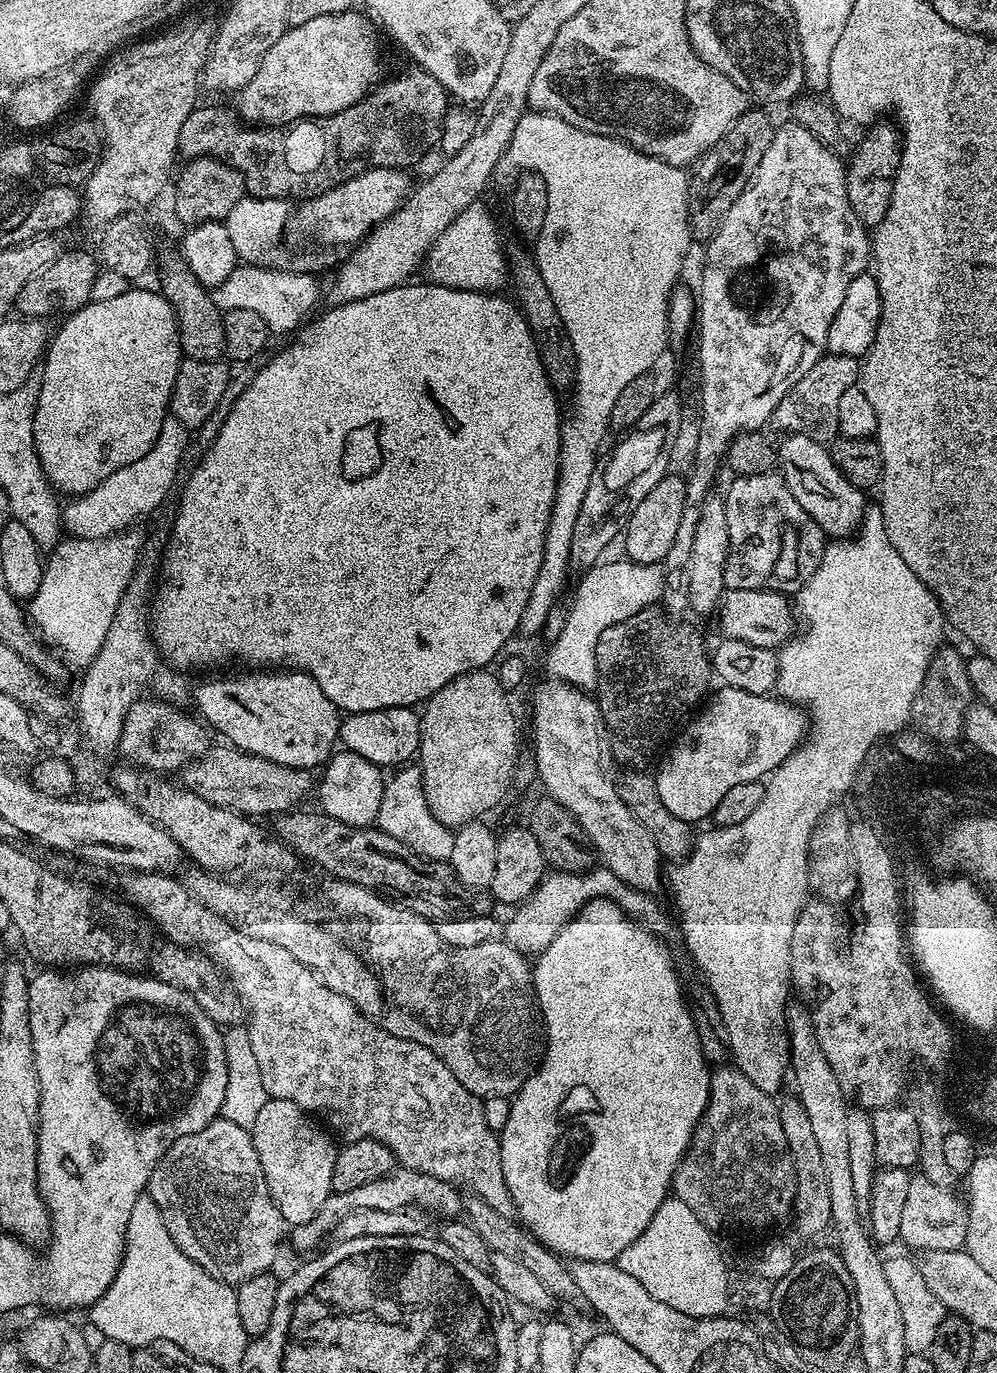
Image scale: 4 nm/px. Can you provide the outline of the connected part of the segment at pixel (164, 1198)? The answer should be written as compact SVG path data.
M217 1118L211 1120L202 1130L198 1130L198 1134L186 1134L186 1138L178 1138L178 1142L174 1142L174 1146L170 1146L170 1150L166 1150L166 1154L158 1162L158 1166L154 1166L154 1170L148 1179L146 1195L152 1199L154 1206L158 1206L158 1210L162 1214L162 1222L166 1226L166 1230L170 1230L170 1238L174 1238L178 1250L182 1250L182 1254L186 1254L195 1264L202 1266L202 1270L210 1273L215 1280L235 1286L254 1278L254 1274L267 1272L273 1267L271 1264L276 1260L276 1251L280 1248L280 1239L283 1236L285 1239L286 1236L286 1225L270 1190L266 1186L262 1162L258 1162L258 1150L254 1150L251 1131L235 1125L234 1122Z

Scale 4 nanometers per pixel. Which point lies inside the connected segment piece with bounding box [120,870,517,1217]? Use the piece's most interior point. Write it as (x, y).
(315, 1048)

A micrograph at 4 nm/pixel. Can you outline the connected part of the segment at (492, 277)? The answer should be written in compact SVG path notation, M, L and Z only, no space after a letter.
M473 206L462 210L462 214L458 214L454 218L454 222L450 222L450 226L446 226L446 230L436 240L432 248L429 249L426 257L426 268L428 264L427 279L434 284L441 284L447 288L457 288L458 290L474 290L475 292L491 292L503 289L506 284L506 252L500 248L500 236L496 233L496 224L492 221L492 216L486 209L481 206Z

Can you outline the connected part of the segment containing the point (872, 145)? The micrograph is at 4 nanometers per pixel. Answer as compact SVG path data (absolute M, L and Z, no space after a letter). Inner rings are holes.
M895 123L892 124L876 124L864 137L860 140L860 145L852 152L852 157L847 157L846 171L844 177L846 178L846 198L850 198L850 210L854 210L854 214L858 214L861 225L863 227L874 230L886 218L886 210L890 210L890 198L894 194L894 177L898 174L898 166L900 165L900 149L902 147L902 133Z

